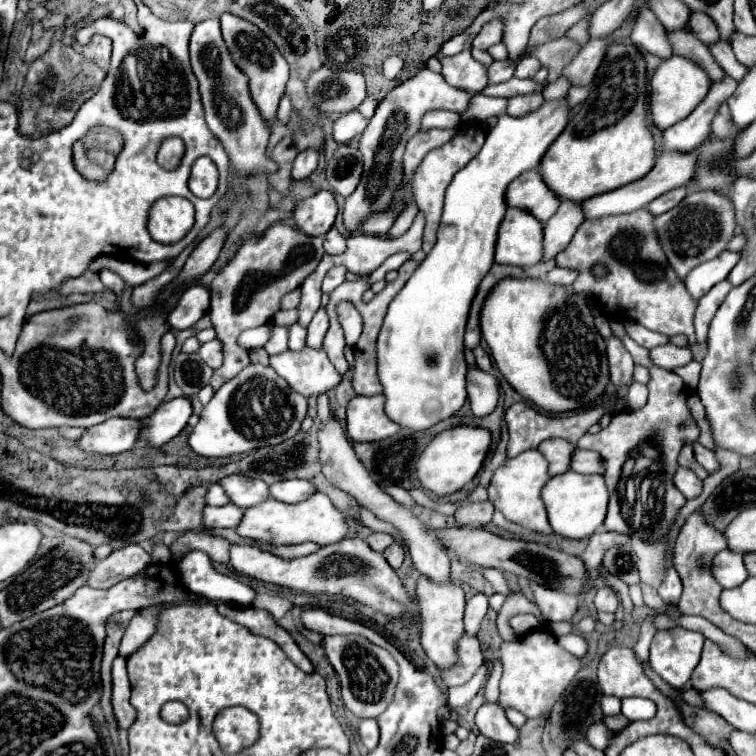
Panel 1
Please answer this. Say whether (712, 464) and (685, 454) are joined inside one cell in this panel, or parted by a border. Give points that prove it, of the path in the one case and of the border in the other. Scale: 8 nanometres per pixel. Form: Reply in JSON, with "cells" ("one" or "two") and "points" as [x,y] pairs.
{"cells":"two","points":[[693,444],[694,457],[696,458],[696,461],[698,461],[698,463],[700,463],[700,465],[704,469],[706,469],[708,473],[711,474]]}

